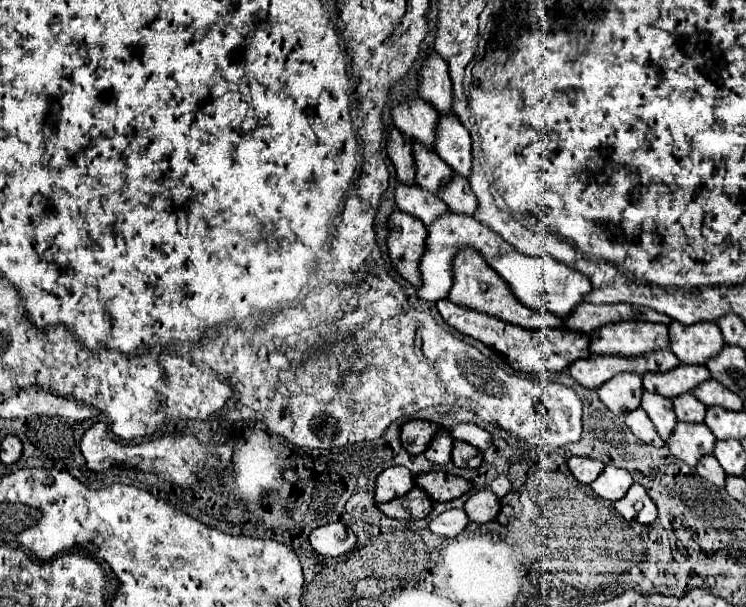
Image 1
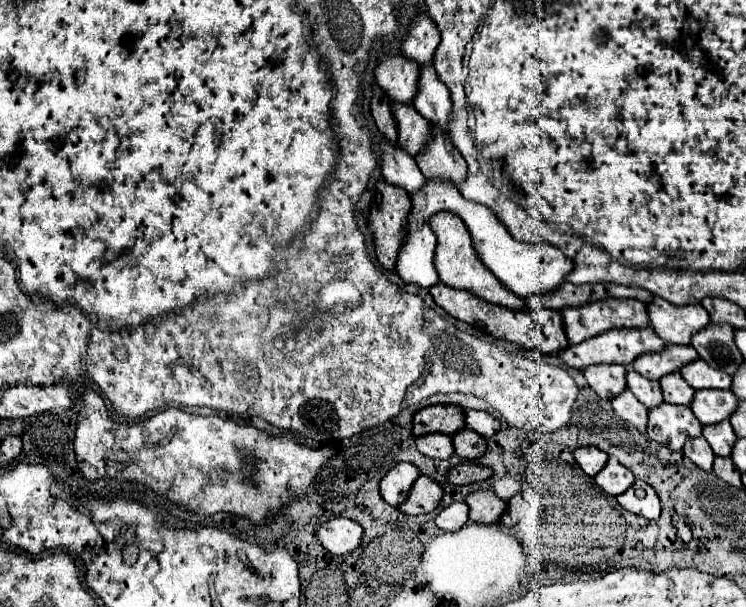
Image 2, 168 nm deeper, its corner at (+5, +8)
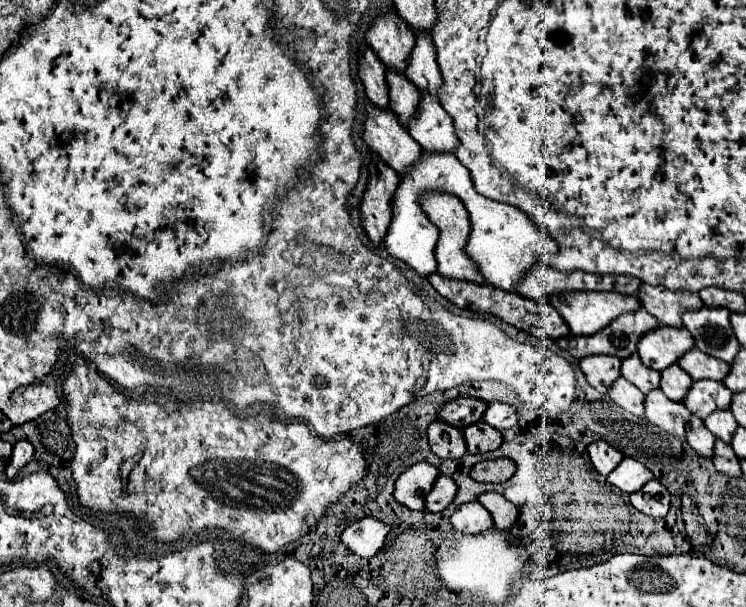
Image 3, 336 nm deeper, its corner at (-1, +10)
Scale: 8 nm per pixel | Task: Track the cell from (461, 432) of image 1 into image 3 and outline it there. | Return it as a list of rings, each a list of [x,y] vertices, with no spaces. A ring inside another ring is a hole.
[[[494,402],[494,404],[488,404],[486,412],[484,412],[484,420],[496,428],[496,430],[508,430],[516,424],[518,420],[518,414],[514,410],[514,406],[510,404],[500,404],[500,402]]]

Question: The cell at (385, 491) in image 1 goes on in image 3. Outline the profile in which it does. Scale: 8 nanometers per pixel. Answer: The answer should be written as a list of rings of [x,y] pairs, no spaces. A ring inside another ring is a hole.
[[[418,462],[402,472],[394,484],[394,498],[410,508],[410,510],[424,510],[424,496],[432,488],[432,482],[438,478],[436,466],[428,462]]]

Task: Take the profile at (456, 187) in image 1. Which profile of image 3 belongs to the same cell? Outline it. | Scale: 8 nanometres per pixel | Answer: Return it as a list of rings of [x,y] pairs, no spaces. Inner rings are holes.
[[[422,94],[422,100],[424,100],[424,106],[420,106],[420,118],[416,118],[416,126],[412,126],[412,130],[408,130],[410,136],[422,146],[424,152],[430,152],[430,154],[456,152],[460,140],[456,136],[452,118],[444,112],[444,108],[440,106],[440,102],[436,102],[436,98],[424,98],[424,94]]]

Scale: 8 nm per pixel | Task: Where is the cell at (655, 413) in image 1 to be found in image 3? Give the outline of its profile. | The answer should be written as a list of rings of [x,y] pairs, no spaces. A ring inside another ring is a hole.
[[[634,354],[634,358],[626,358],[622,360],[622,376],[632,382],[642,394],[648,394],[652,390],[658,390],[660,388],[660,374],[646,368],[640,360],[638,354]]]

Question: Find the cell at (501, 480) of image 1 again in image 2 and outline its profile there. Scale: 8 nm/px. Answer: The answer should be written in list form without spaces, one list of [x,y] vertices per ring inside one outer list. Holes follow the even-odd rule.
[[[504,476],[504,478],[500,478],[500,480],[494,484],[494,492],[496,492],[502,500],[510,500],[512,496],[520,494],[520,484],[518,484],[514,478]]]

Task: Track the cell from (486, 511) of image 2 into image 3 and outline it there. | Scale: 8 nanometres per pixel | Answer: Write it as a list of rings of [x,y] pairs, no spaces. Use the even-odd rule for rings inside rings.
[[[486,492],[478,498],[478,502],[492,514],[494,526],[500,530],[510,528],[518,518],[518,508],[498,492]]]

